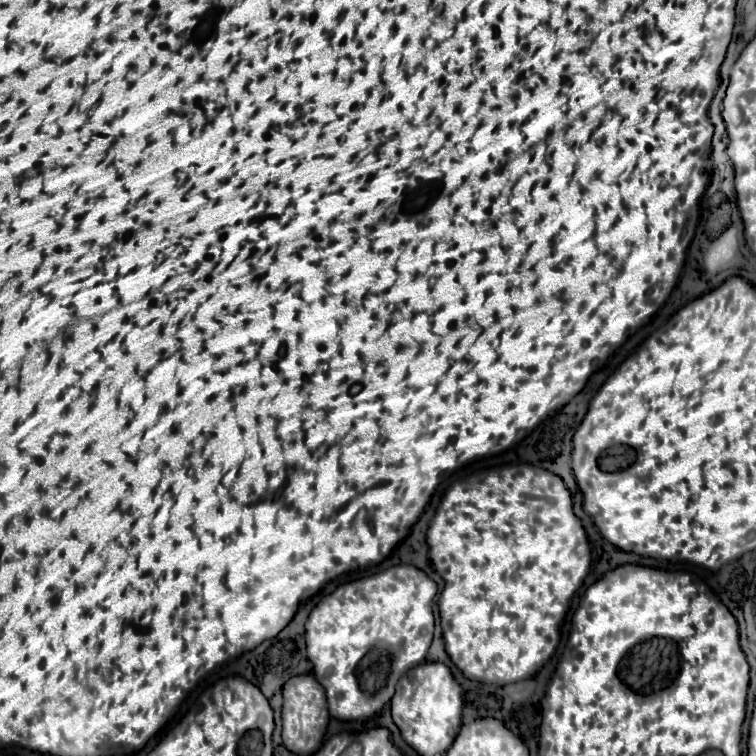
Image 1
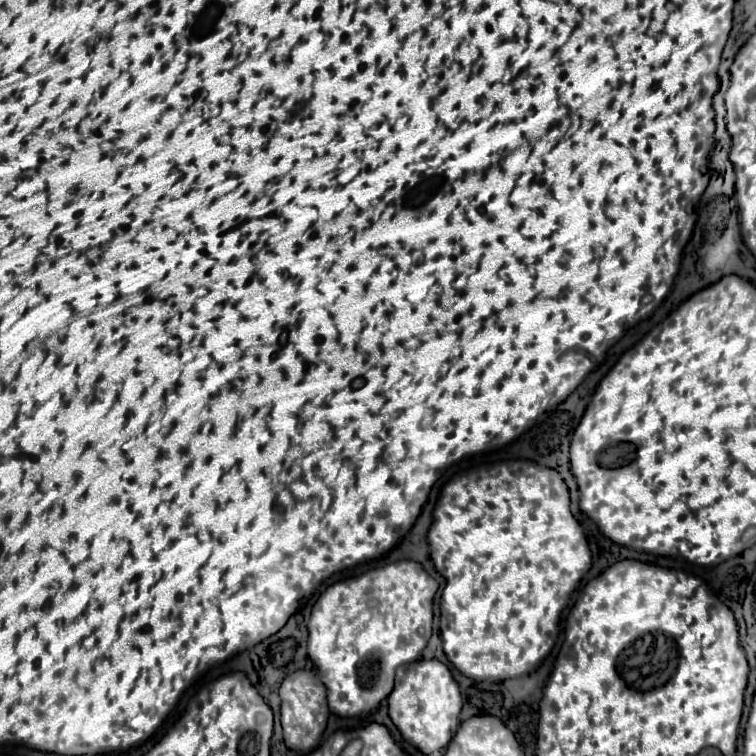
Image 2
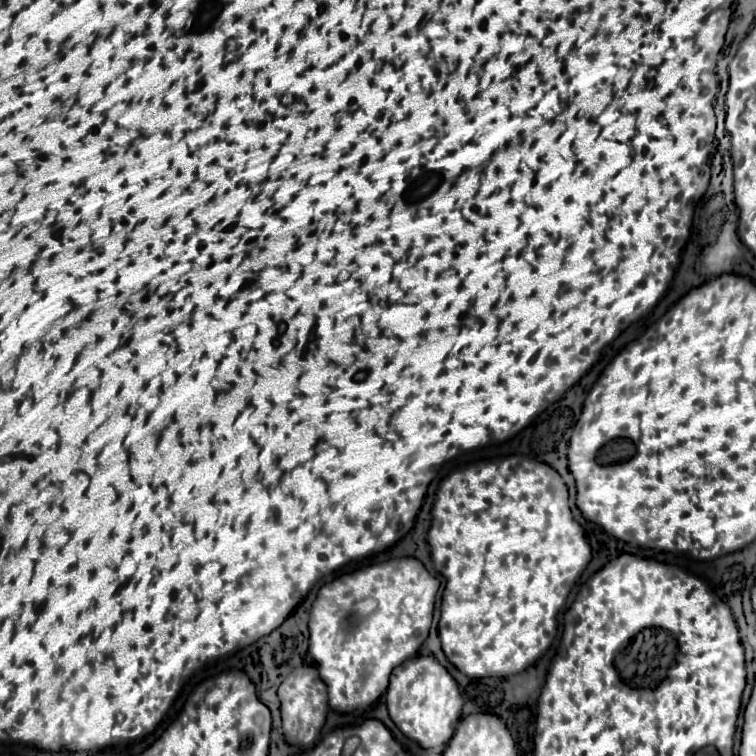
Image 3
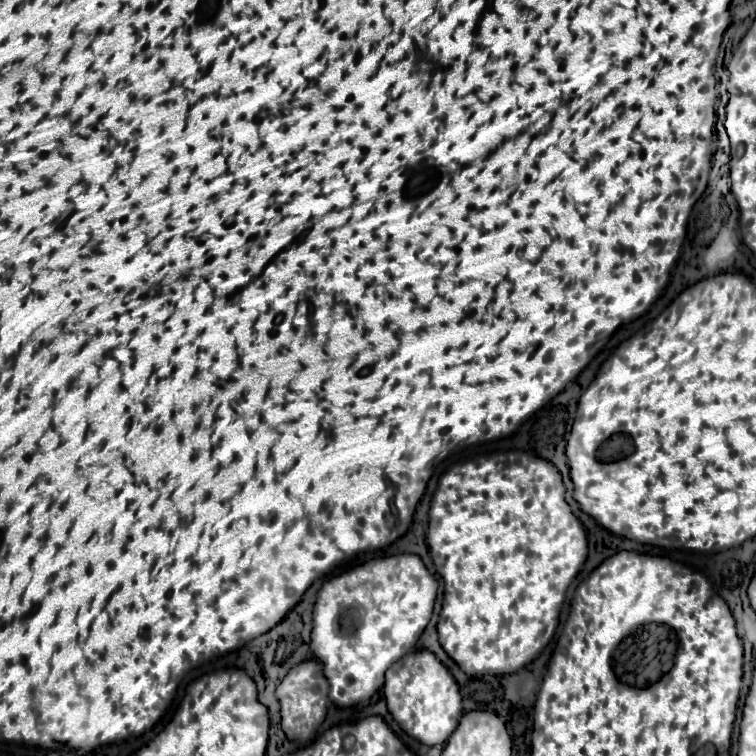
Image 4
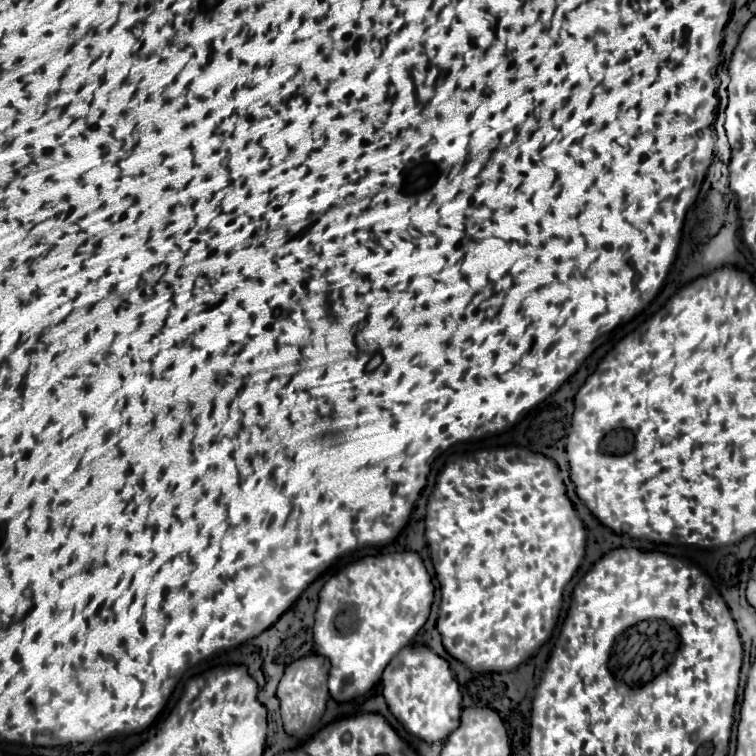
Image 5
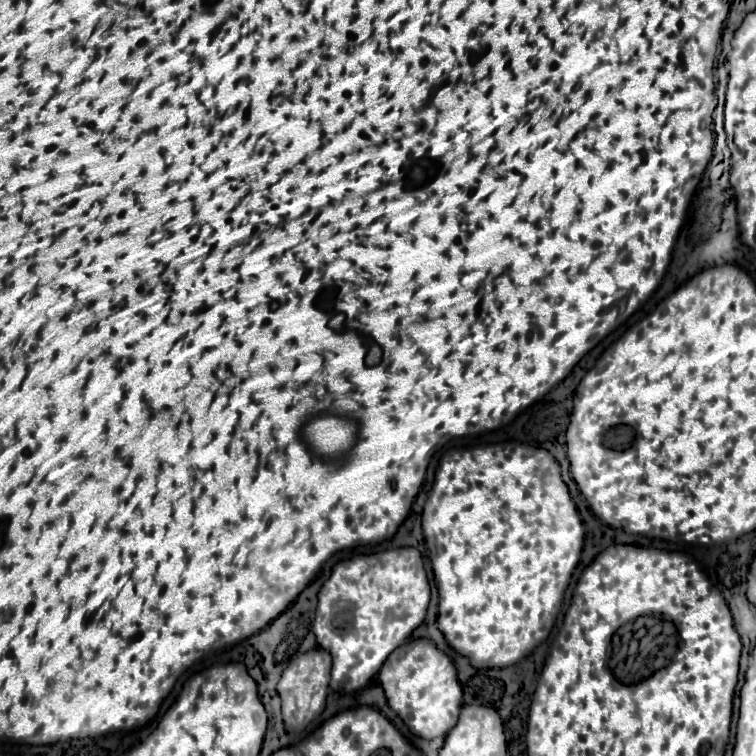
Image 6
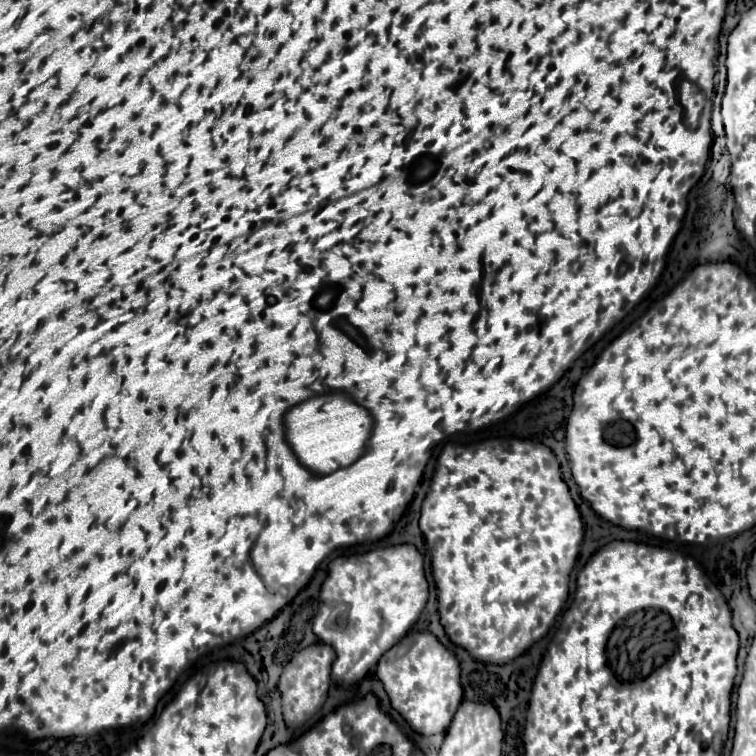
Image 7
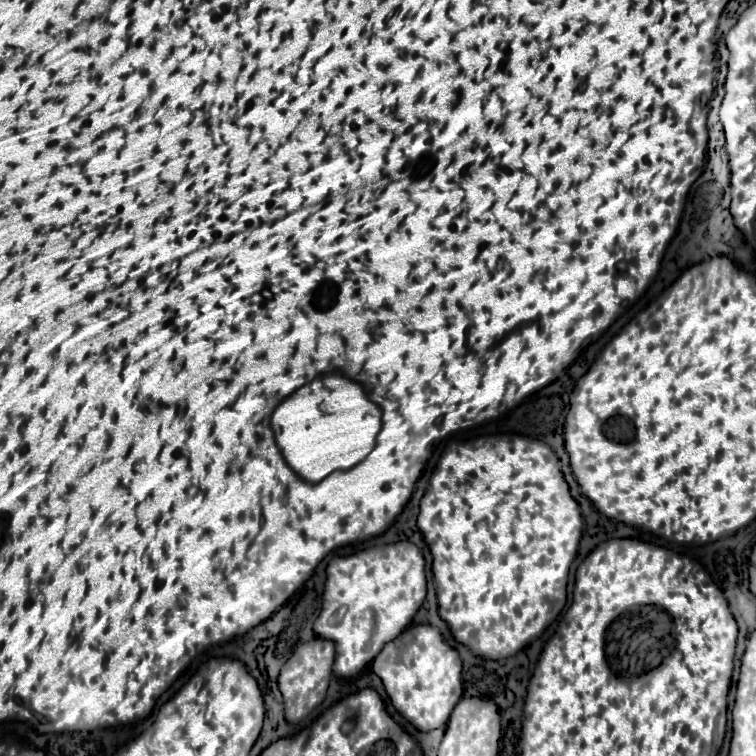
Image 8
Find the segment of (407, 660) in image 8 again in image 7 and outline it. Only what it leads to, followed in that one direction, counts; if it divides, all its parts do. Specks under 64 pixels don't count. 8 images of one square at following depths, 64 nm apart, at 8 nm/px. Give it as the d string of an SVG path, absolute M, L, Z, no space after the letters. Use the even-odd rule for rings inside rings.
M430 632L408 634L400 644L396 644L396 648L388 656L382 656L378 670L376 670L376 676L382 680L392 708L396 712L400 712L400 716L410 724L410 728L414 732L418 732L422 736L432 736L432 734L448 730L448 726L456 714L456 708L462 702L460 664L456 660L456 656L436 640L436 636L432 636Z

